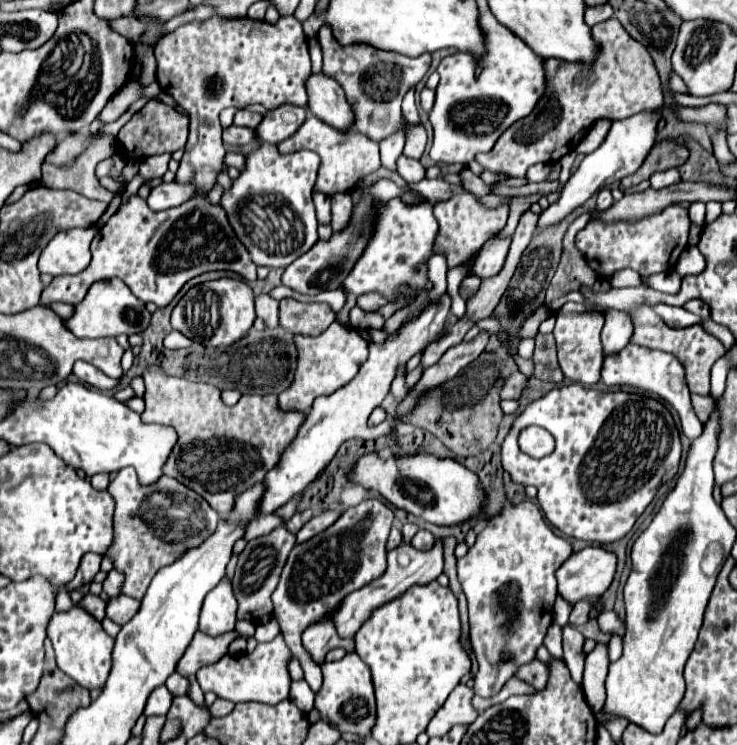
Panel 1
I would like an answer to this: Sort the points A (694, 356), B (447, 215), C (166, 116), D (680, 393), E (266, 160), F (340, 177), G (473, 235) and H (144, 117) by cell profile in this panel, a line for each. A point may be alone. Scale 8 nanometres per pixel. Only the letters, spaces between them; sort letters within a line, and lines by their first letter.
A
B G
C H
D
E
F

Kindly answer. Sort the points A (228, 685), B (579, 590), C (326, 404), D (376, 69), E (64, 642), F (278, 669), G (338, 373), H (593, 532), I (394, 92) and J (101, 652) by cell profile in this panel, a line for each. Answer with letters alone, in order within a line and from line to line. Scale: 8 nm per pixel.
A F
B
C
D I
E J
G
H

